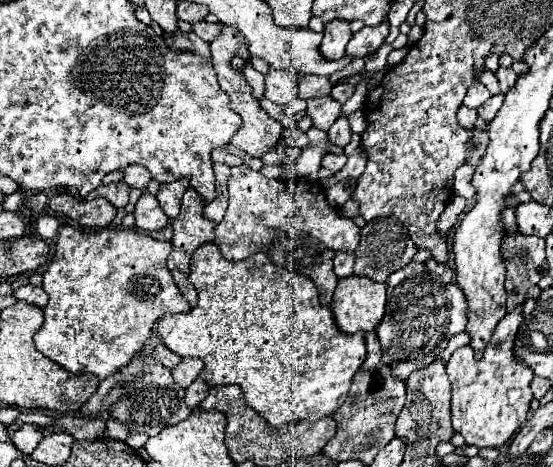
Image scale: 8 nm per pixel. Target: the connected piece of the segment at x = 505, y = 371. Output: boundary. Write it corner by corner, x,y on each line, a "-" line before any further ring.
517,307
517,311
507,313
505,319
501,319
501,323
493,331
493,337
481,361
473,357
471,347
461,347
451,355
447,363
447,375
453,389
453,429
465,437
467,445
499,449
511,441
511,437
523,427
527,419
529,403
533,399
529,387
533,373
527,367
523,367
521,361
517,361
513,355
513,341
523,321
521,311
523,307

